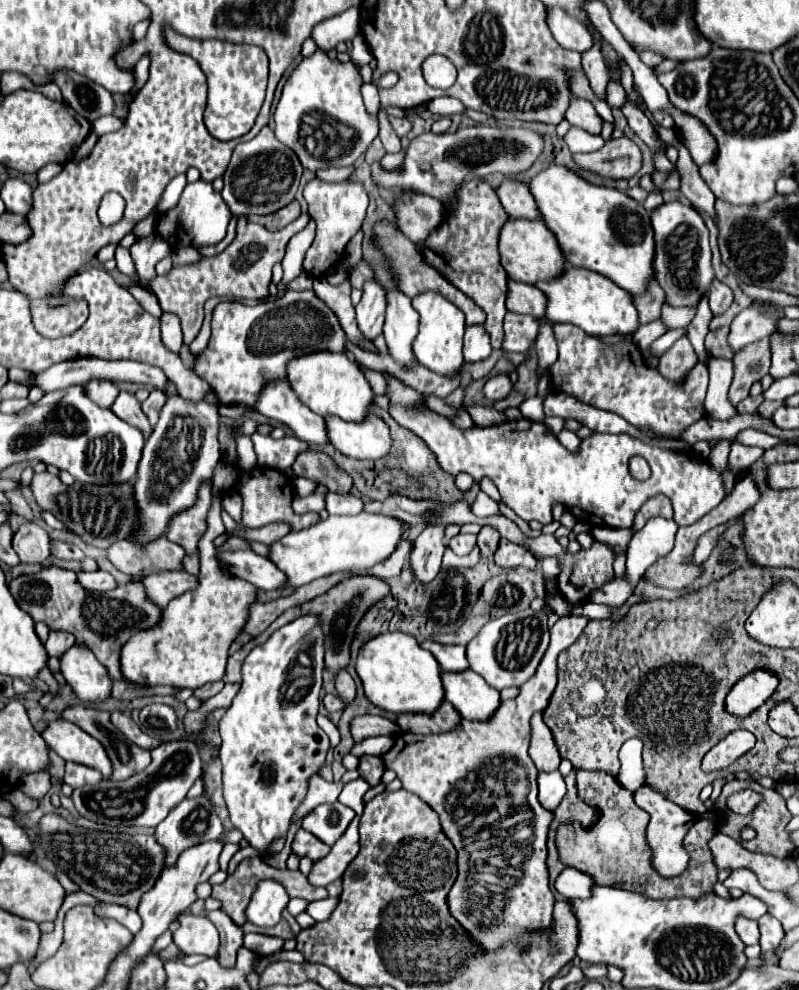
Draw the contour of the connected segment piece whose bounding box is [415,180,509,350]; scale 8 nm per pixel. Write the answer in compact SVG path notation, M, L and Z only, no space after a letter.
M485 180L461 182L457 188L457 200L449 206L445 220L421 242L415 244L423 262L435 268L447 282L467 294L485 314L485 330L491 336L491 346L497 350L503 342L503 318L505 318L505 296L507 296L507 272L499 264L497 238L499 230L509 216L499 204L495 190Z

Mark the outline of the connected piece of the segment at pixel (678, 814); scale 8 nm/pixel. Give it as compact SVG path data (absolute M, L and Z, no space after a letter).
M651 786L639 788L635 792L635 802L637 802L639 808L643 808L649 814L647 844L649 844L649 848L653 852L651 854L651 864L665 878L679 876L687 868L687 862L689 862L689 854L685 854L685 848L683 848L683 838L689 832L689 828L695 824L695 816L691 812L685 812L683 808L679 808L665 794L653 790Z

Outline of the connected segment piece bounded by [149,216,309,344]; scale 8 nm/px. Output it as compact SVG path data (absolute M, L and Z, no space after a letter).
M245 216L237 220L237 236L235 240L217 256L201 258L199 262L187 266L173 266L167 276L155 276L151 280L151 290L159 298L159 304L165 312L177 314L181 320L183 342L191 344L203 324L203 306L211 296L217 294L235 294L249 300L263 300L269 296L271 284L271 268L275 262L281 262L285 256L287 242L291 236L301 232L309 222L303 222L299 216L295 222L285 226L283 230L269 232L259 224L249 222Z

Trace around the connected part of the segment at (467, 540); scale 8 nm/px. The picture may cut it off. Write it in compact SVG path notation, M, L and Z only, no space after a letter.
M457 534L455 538L449 540L449 548L451 548L457 556L465 556L465 554L469 554L469 552L473 550L475 542L477 542L477 540L475 540L473 534Z

